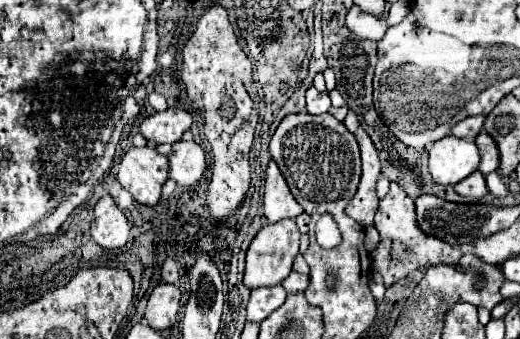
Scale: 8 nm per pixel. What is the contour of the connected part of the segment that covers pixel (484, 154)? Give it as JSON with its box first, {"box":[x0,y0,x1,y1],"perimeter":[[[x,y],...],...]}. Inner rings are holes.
{"box":[475,131,499,173],"perimeter":[[[481,131],[475,139],[477,147],[481,149],[481,173],[491,173],[491,171],[497,171],[499,167],[499,149],[497,149],[497,143],[491,139],[491,135],[487,131]]]}

